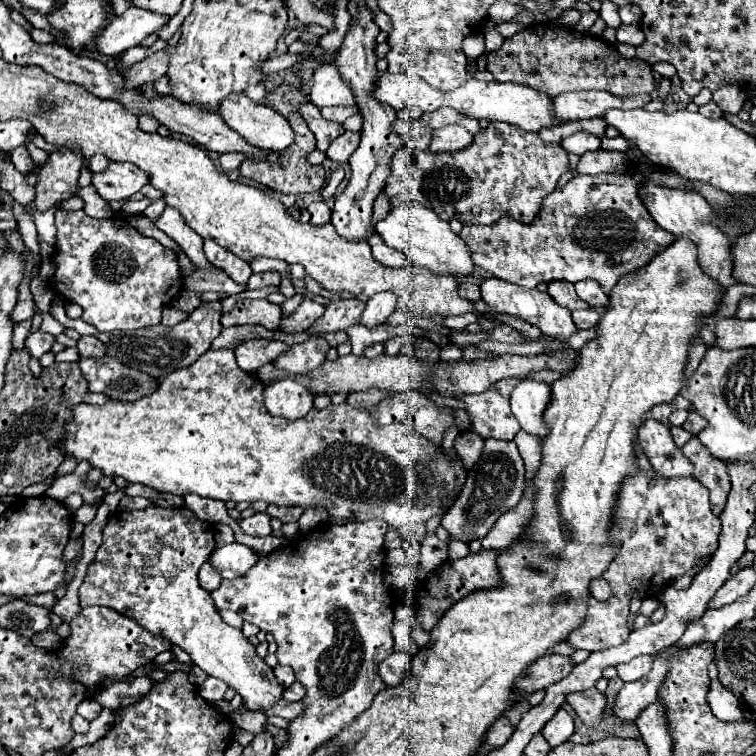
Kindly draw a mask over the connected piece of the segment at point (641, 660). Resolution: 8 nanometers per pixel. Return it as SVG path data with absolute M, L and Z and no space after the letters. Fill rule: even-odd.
M638 656L626 664L618 664L616 670L618 670L618 676L624 680L624 682L634 682L634 680L640 680L642 676L646 676L652 668L652 656Z

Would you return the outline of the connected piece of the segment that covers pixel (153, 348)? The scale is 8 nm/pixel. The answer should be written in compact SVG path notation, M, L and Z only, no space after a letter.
M202 302L190 316L188 320L164 328L160 326L150 326L134 332L110 332L110 334L98 334L98 338L106 344L108 356L118 358L122 364L128 364L132 368L138 368L154 378L164 378L166 374L190 366L200 354L204 354L212 340L222 332L220 326L220 316L222 316L222 304L220 302Z

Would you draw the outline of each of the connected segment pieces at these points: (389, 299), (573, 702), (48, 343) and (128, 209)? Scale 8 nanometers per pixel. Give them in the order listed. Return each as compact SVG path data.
M380 292L370 296L366 302L366 310L362 312L360 324L366 328L374 328L378 324L384 324L384 320L396 310L398 296L394 292Z
M588 688L582 692L570 692L570 696L566 696L566 704L572 706L584 724L598 726L604 714L606 696L596 688Z
M34 332L34 334L30 334L26 338L26 348L30 350L30 354L34 358L40 358L42 354L50 352L50 348L52 348L54 342L56 342L56 336L46 334L46 332Z
M132 198L132 200L126 200L126 202L124 202L122 212L124 212L124 214L142 214L148 204L150 204L148 198Z

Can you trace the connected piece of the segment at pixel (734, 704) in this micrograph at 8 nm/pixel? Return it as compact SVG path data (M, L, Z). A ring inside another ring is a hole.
M712 680L710 688L708 688L708 704L712 708L712 712L720 718L720 720L740 720L742 718L742 706L738 702L738 698L726 690L720 680Z

